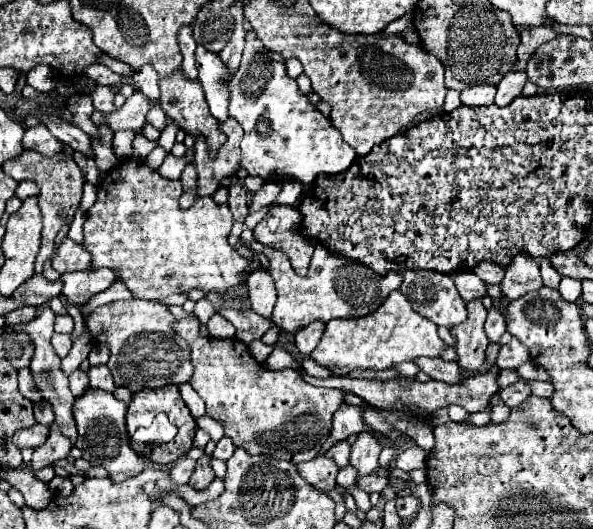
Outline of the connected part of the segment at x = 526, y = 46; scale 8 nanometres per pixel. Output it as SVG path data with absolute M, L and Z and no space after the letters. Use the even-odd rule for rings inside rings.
M537 26L533 30L521 30L521 44L517 50L517 62L515 62L515 70L525 70L527 62L531 58L531 54L545 42L553 40L561 36L561 32L555 32L549 26Z

